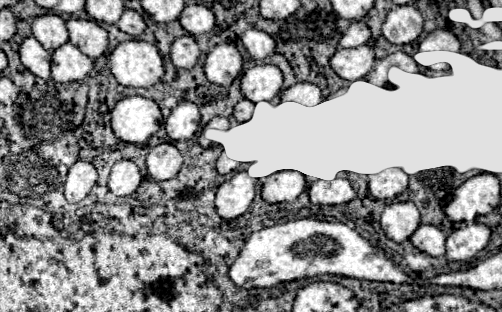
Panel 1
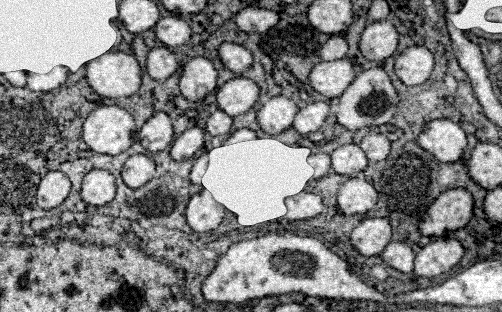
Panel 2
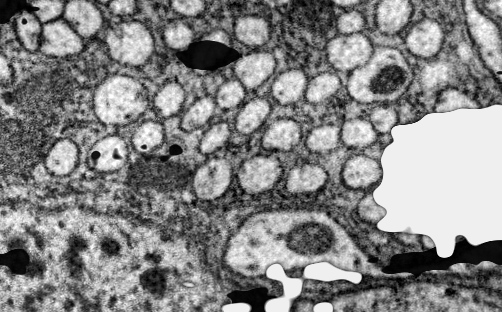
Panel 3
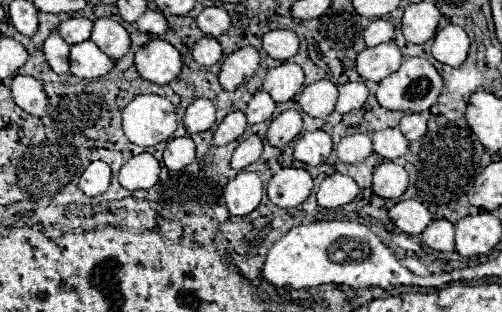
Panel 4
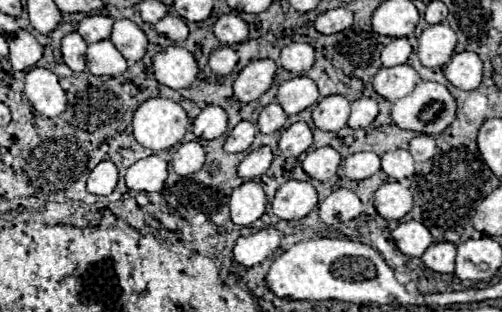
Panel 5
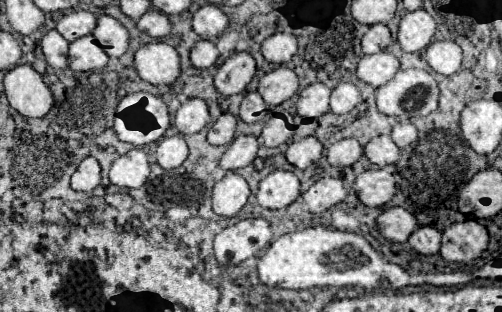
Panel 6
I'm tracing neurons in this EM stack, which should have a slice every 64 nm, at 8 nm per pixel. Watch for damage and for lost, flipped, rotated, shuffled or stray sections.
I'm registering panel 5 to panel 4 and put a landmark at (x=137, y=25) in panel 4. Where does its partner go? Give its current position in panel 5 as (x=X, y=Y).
(x=152, y=28)

